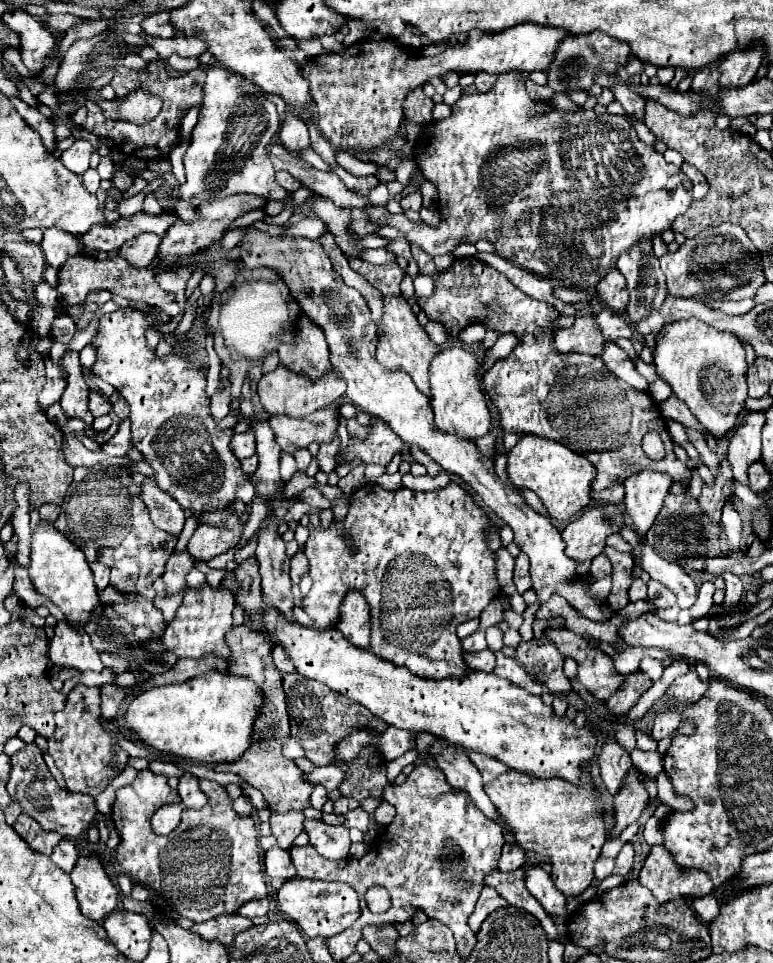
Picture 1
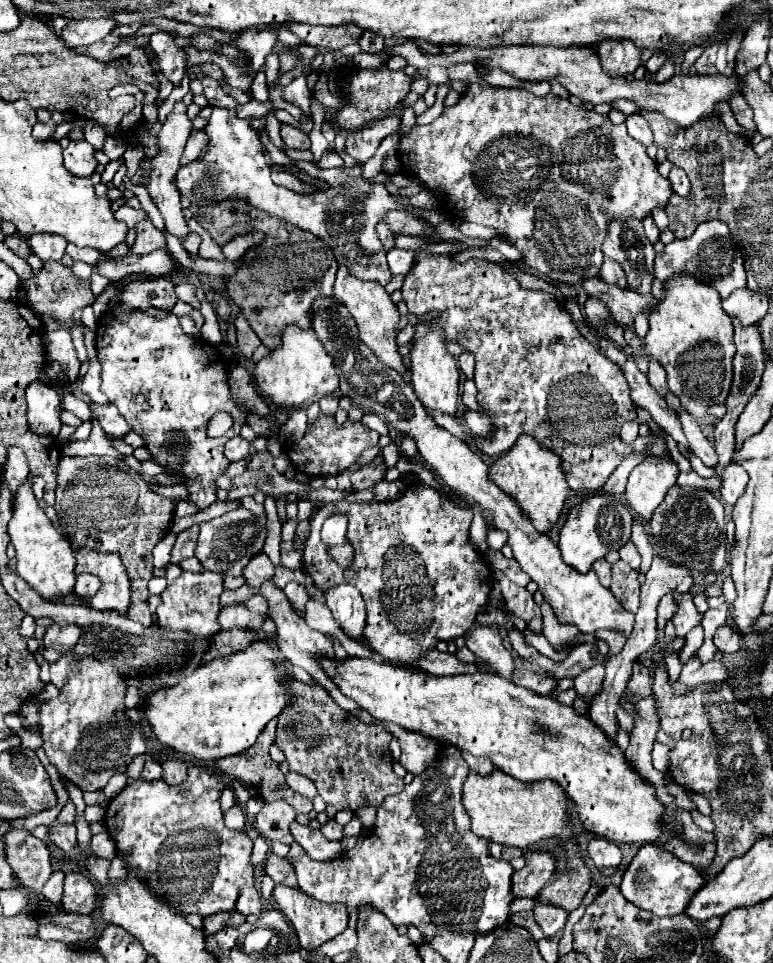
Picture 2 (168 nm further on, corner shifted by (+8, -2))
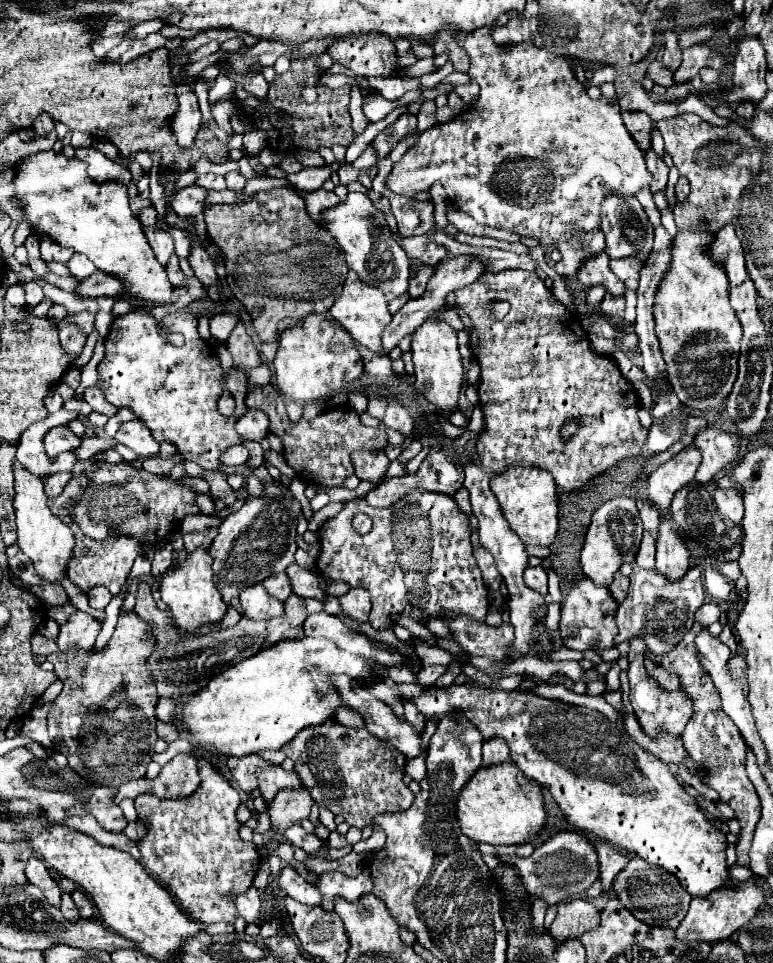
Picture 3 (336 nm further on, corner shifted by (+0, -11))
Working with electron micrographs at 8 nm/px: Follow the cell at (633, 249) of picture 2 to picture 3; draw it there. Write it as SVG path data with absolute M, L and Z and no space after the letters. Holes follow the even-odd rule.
M608 195L602 203L602 231L606 235L606 253L610 259L624 259L624 257L638 257L640 261L646 261L652 243L654 243L654 229L638 203L636 197L618 197L618 195Z

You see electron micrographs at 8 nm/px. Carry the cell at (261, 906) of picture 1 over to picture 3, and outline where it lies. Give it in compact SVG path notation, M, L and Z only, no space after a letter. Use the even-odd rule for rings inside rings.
M254 885L246 893L236 895L232 901L234 901L236 909L238 909L238 915L246 923L254 923L258 919L258 913L260 913L260 897L258 897L258 889Z

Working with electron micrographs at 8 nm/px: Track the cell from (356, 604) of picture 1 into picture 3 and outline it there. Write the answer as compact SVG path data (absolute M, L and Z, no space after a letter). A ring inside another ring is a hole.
M362 587L350 589L344 597L340 597L340 607L354 621L368 621L370 613L370 595Z

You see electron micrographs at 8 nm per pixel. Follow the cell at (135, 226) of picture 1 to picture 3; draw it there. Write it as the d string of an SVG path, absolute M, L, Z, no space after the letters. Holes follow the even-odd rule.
M78 253L70 259L68 269L70 269L70 275L72 275L74 279L78 279L78 281L90 277L90 275L96 271L94 263L90 263L90 259L88 259L86 255L78 255Z

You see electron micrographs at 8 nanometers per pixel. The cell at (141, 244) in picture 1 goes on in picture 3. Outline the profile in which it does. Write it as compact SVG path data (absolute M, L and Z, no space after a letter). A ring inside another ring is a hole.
M154 225L154 227L144 227L144 233L146 233L146 237L148 237L150 247L152 247L154 253L156 253L156 259L158 259L162 265L166 265L168 259L170 259L170 255L174 253L174 239L172 239L172 235L170 235L168 231L156 227L156 225Z

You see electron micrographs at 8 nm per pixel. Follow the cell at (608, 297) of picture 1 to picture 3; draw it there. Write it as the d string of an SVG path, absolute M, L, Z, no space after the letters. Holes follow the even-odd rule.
M628 257L628 259L620 259L620 261L610 261L610 267L612 267L612 273L626 285L626 289L638 287L638 273L642 269L640 259Z

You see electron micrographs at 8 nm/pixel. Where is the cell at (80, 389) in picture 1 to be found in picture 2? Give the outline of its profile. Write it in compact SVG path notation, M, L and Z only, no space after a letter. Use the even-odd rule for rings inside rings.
M60 328L56 332L46 332L44 334L44 346L46 346L46 354L60 364L66 378L78 380L80 360L76 358L76 350L74 350L70 332L66 328Z

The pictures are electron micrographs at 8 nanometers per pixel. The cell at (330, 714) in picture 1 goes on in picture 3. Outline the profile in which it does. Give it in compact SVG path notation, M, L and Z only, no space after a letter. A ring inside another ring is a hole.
M326 721L320 727L300 731L282 751L294 761L294 769L308 787L312 799L334 815L344 815L346 823L352 827L364 829L372 825L376 815L406 811L414 801L414 793L402 781L406 765L404 755L366 729L350 729L336 721Z

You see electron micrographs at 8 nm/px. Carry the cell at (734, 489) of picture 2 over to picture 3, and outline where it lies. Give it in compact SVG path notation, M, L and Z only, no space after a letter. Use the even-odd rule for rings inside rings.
M716 489L714 491L714 503L716 503L720 515L724 519L732 521L734 525L738 525L740 519L744 517L742 495L736 489Z

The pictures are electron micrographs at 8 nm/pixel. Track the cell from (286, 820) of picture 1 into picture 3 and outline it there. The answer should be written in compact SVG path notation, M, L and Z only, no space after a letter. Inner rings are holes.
M300 783L300 789L280 789L272 801L268 813L272 827L278 833L284 833L288 827L300 823L310 815L314 799L308 795L308 789Z

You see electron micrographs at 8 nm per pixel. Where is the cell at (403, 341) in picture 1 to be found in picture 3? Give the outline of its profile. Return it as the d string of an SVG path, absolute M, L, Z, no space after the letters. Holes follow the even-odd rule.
M348 271L348 277L344 281L344 289L340 297L334 301L334 305L328 311L332 319L336 319L344 329L350 331L350 335L360 343L366 345L370 351L380 353L380 333L382 329L392 321L392 315L388 313L388 303L384 299L384 293L378 287L370 287L358 279L354 271Z

